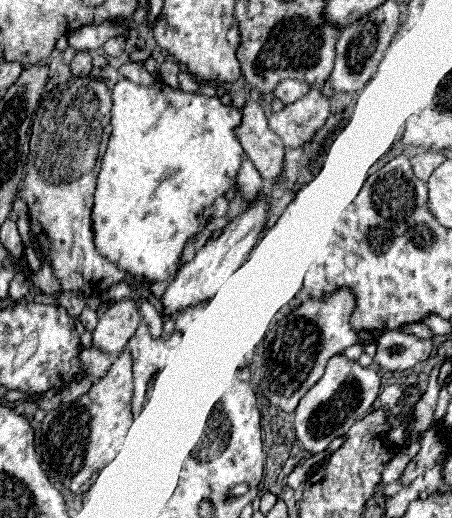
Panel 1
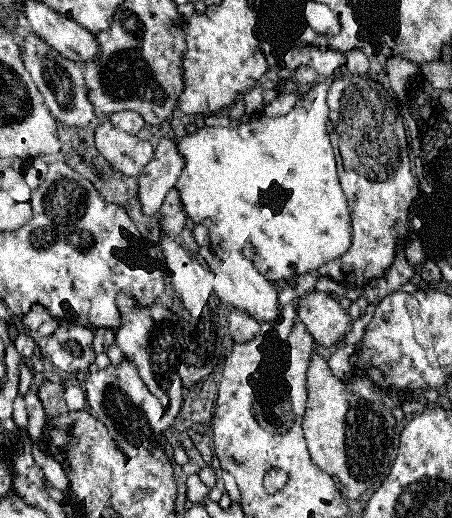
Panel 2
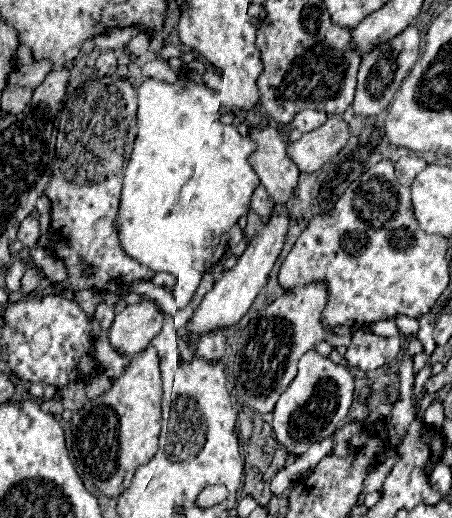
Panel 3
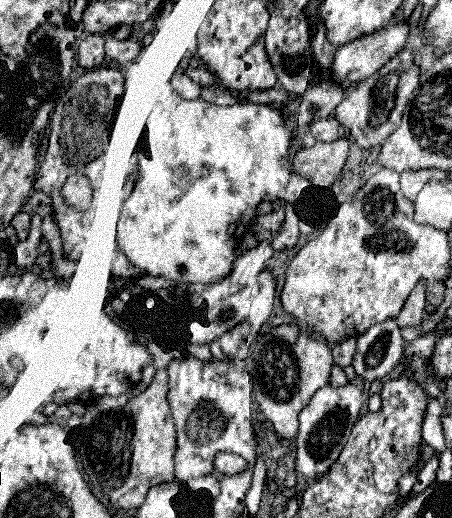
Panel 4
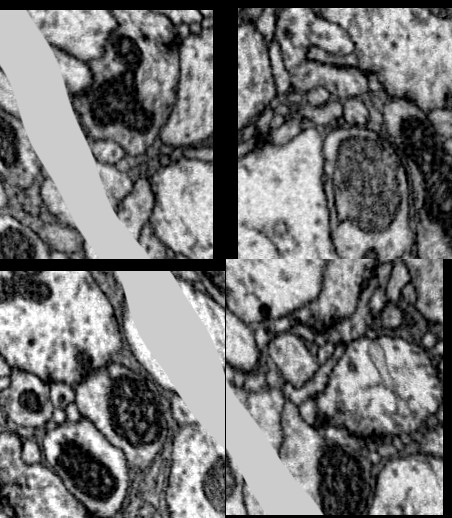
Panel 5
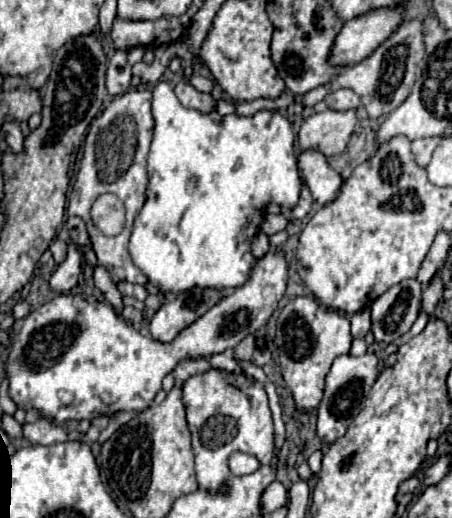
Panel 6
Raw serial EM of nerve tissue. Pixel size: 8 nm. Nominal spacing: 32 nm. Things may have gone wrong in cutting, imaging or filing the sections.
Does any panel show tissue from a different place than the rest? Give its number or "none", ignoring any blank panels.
none

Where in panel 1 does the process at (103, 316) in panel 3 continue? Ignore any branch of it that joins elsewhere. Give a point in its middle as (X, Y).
(88, 318)

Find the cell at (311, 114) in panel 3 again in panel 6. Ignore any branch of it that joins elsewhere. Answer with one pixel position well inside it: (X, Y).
(346, 100)

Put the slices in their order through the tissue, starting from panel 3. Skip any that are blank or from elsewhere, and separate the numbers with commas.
3, 1, 2, 5, 4, 6

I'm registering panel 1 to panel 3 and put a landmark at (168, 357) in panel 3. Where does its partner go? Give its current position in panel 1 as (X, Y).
(142, 358)

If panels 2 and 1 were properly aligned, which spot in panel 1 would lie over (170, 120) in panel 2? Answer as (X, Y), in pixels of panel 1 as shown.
(249, 90)

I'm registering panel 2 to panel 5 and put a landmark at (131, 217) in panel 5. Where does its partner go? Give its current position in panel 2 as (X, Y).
(153, 184)

